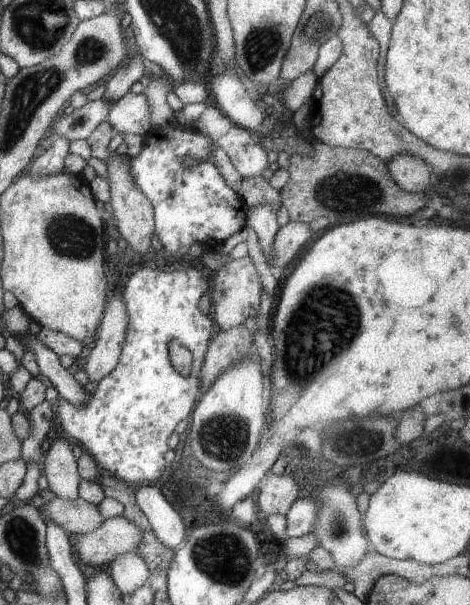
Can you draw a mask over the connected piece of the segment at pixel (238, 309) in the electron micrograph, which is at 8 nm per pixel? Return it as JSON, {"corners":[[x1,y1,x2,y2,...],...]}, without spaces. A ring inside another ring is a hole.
{"corners":[[247,256,232,259,224,264,210,277,208,295,210,296,210,316,217,329,230,330,230,328,244,324,244,320,256,317,260,304,260,292,264,292,260,283,260,276]]}

